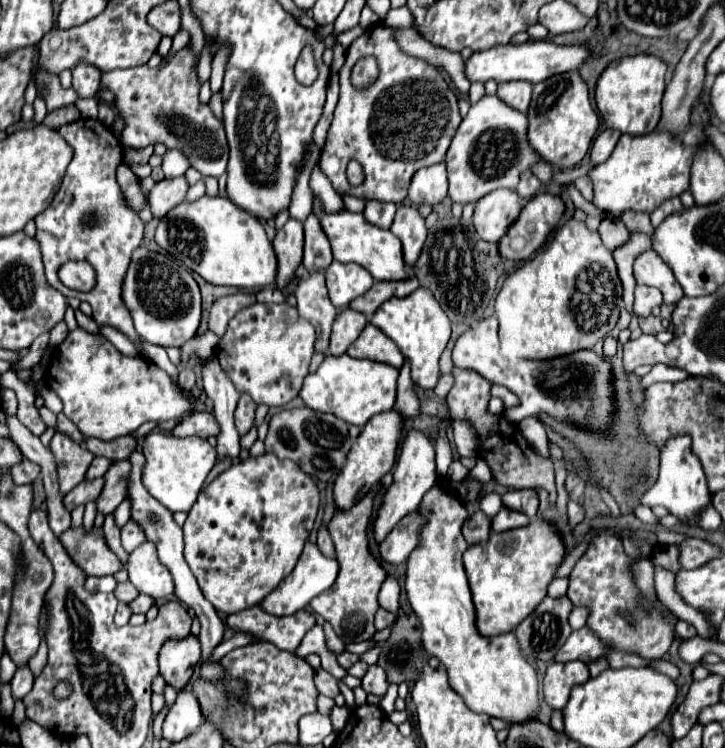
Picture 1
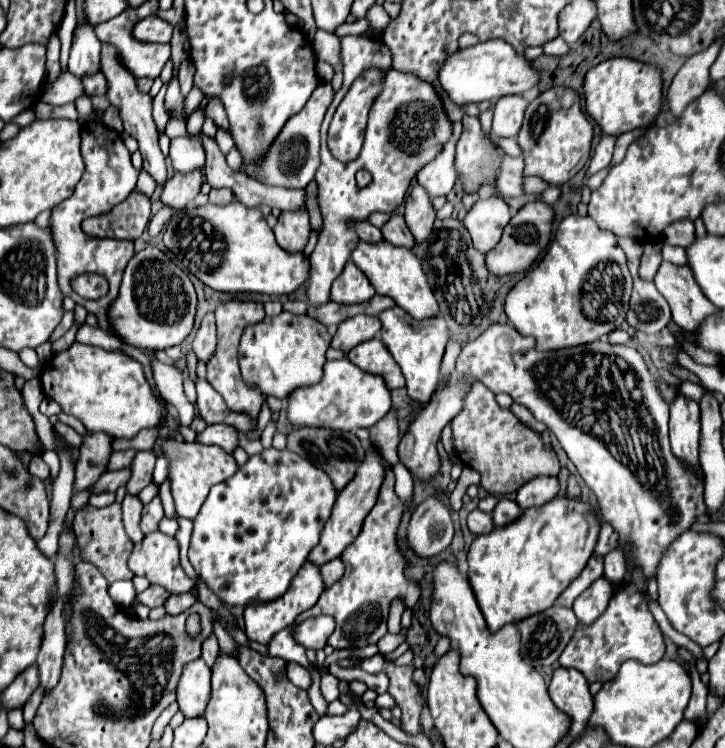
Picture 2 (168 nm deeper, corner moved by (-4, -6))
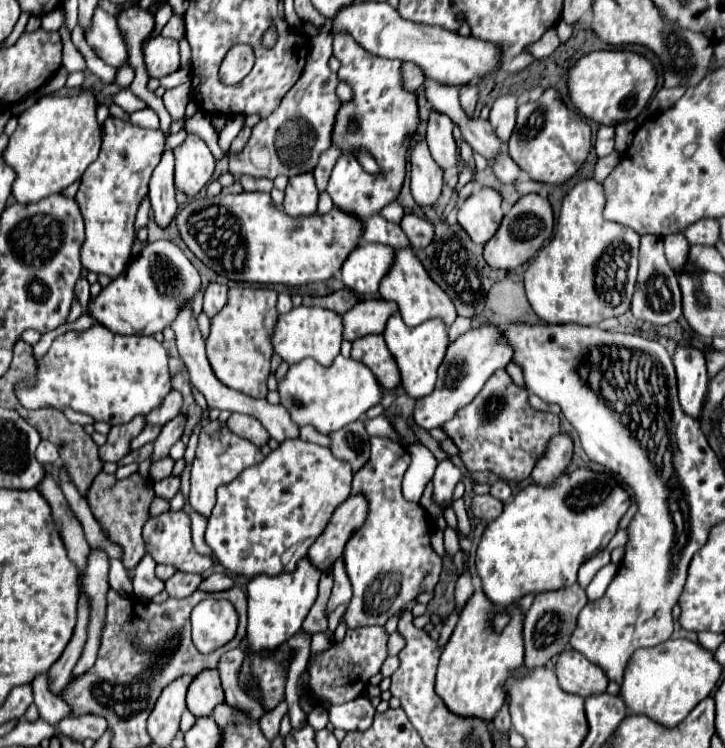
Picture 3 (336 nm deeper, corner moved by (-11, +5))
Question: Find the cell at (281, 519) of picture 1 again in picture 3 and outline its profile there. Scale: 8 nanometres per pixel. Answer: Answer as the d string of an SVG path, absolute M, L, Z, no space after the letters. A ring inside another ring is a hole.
M288 439L280 443L280 447L272 451L264 463L244 469L244 473L240 473L236 481L232 481L230 485L222 485L218 489L218 501L206 527L206 543L210 545L214 559L222 563L228 571L236 575L256 577L260 573L266 575L282 573L284 565L280 561L280 555L288 547L300 543L302 539L310 539L297 549L299 551L295 552L288 563L287 571L292 572L296 569L296 563L307 556L308 549L316 537L324 531L324 525L330 521L334 509L350 497L350 485L352 485L350 465L334 457L330 449L302 439Z

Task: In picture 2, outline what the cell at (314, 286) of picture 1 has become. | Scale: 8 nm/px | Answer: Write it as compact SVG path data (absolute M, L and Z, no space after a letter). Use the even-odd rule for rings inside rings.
M343 36L341 38L341 56L343 56L343 86L335 94L325 120L321 124L321 166L317 170L315 182L319 188L319 206L323 214L323 232L319 234L319 242L311 254L311 276L307 280L307 302L311 306L321 306L331 302L331 284L333 280L343 272L349 252L353 250L353 244L357 244L357 234L349 228L351 220L365 220L371 212L395 212L411 184L417 172L431 160L437 158L437 154L443 150L443 144L453 134L453 122L449 120L443 100L439 98L433 84L421 80L415 74L399 72L391 68L391 52L383 40L367 40L361 36ZM377 66L379 70L385 70L385 88L375 100L369 122L367 122L367 134L365 144L357 160L353 162L337 162L329 148L327 148L327 128L331 124L331 118L335 114L335 108L347 94L351 82L367 68ZM357 170L369 170L373 176L371 186L357 188L355 184L355 172Z

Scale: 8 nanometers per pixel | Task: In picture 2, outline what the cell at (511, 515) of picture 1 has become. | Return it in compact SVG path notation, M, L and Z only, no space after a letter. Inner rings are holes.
M503 498L503 500L499 500L499 504L493 510L493 524L497 528L503 528L503 526L515 522L519 516L521 516L521 508L517 506L517 502Z

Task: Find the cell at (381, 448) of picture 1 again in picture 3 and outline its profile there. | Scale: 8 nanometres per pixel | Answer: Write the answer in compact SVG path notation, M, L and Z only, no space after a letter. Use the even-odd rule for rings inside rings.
M348 497L348 501L344 501L344 505L340 505L330 517L324 533L320 533L320 537L308 549L310 563L320 571L328 571L334 565L334 561L342 555L344 545L348 543L352 533L356 533L364 525L366 515L368 509L364 497Z

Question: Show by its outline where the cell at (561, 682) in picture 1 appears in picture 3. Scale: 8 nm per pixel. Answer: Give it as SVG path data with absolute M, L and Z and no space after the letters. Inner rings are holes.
M564 649L556 661L556 677L564 691L588 697L606 691L606 673L574 649Z

